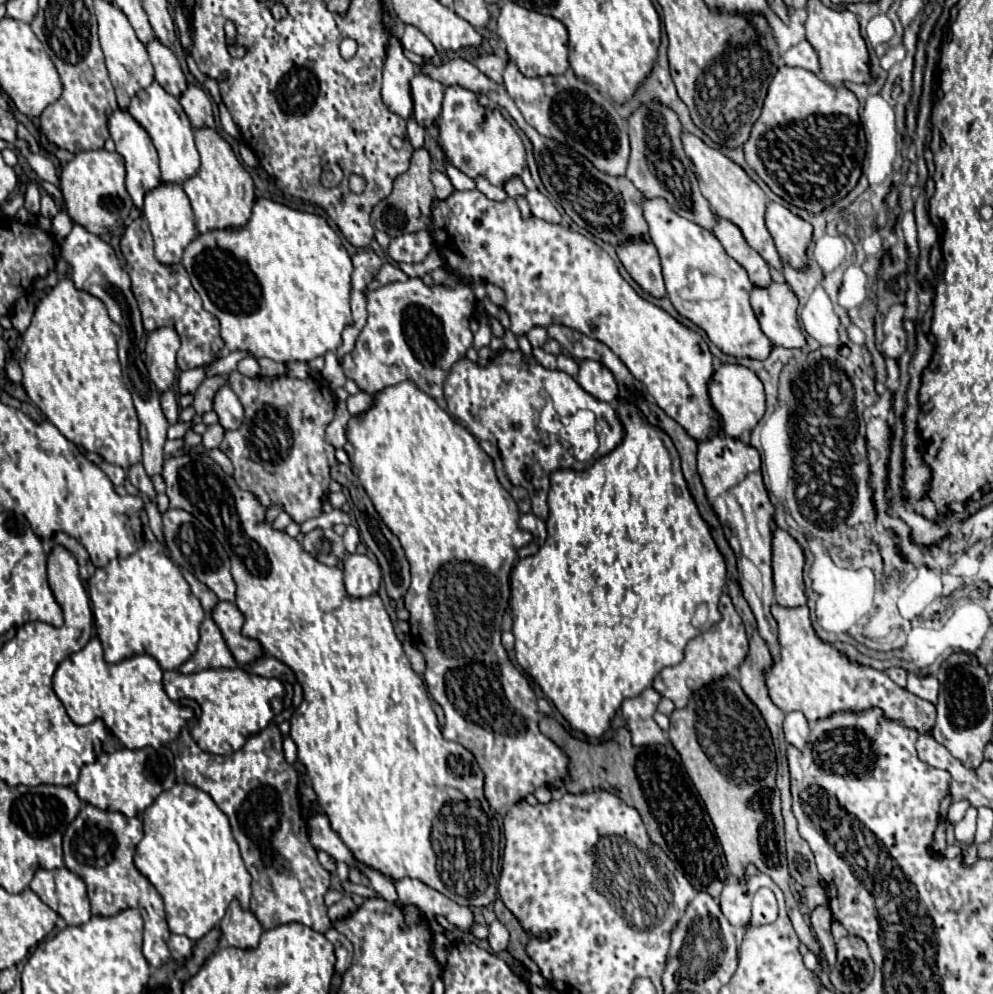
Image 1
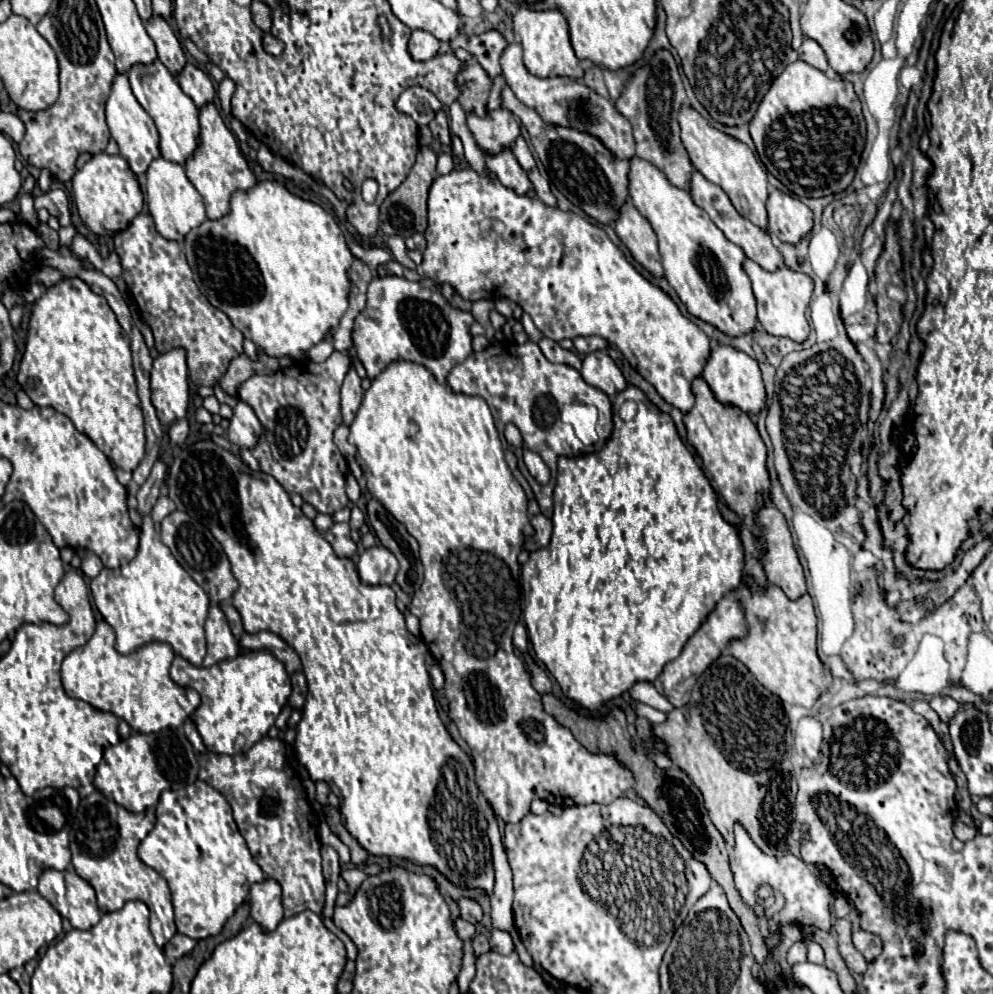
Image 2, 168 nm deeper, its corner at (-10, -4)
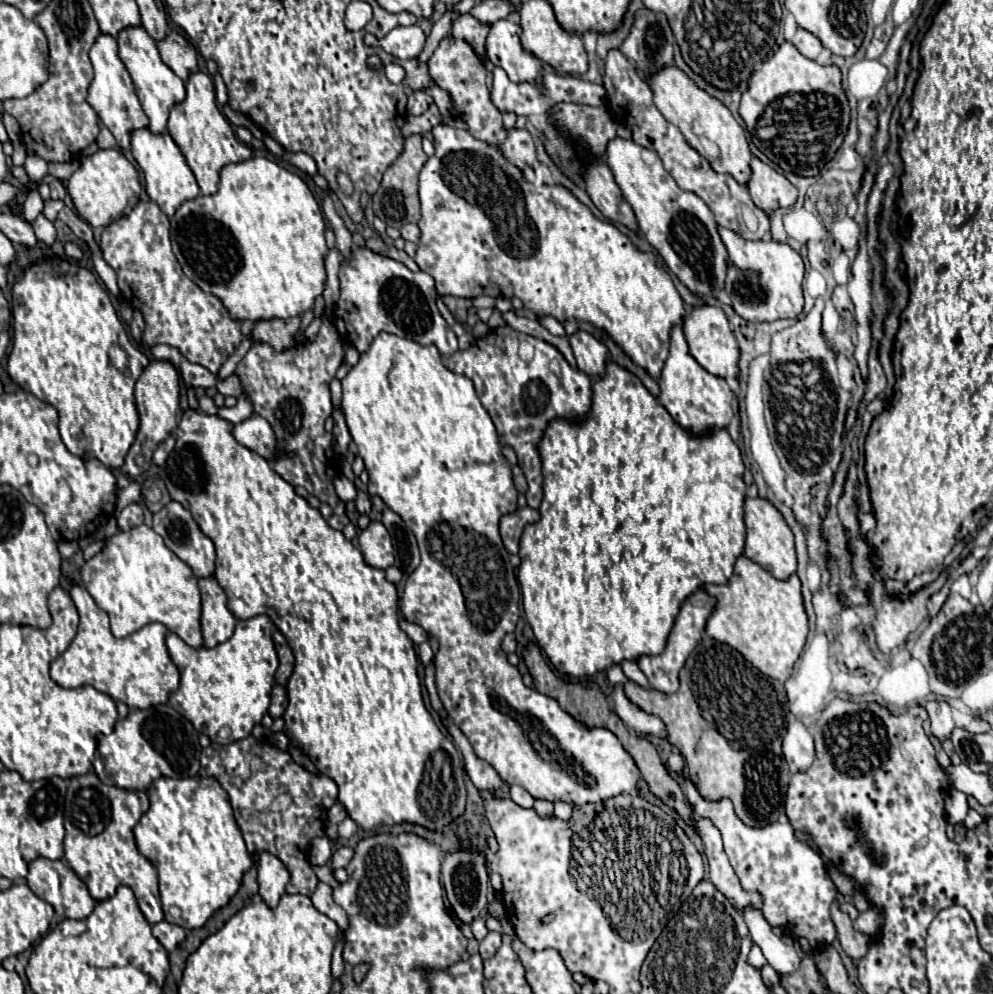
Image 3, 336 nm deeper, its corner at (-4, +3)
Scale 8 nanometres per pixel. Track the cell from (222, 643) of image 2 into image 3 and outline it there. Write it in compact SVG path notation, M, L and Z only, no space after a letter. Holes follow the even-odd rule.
M209 577L199 581L201 589L201 631L203 631L203 645L213 647L227 641L235 629L235 617L227 609L227 597L219 583Z

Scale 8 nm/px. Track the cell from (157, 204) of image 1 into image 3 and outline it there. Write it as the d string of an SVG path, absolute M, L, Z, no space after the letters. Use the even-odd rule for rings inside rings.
M149 129L133 131L133 135L131 135L131 153L133 153L137 165L143 171L147 195L159 205L159 209L167 217L173 217L173 213L181 207L181 203L191 201L193 197L201 195L201 189L199 189L191 169L187 167L183 153L179 151L179 147L175 145L175 141L171 139L169 133L153 135Z

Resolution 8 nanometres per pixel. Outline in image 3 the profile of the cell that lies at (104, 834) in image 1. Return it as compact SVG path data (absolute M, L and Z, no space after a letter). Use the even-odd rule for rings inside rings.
M93 771L73 777L65 799L65 859L95 901L105 901L113 897L119 885L127 885L135 893L145 919L155 925L165 917L159 899L157 869L137 851L133 839L133 827L148 808L146 792L109 787Z

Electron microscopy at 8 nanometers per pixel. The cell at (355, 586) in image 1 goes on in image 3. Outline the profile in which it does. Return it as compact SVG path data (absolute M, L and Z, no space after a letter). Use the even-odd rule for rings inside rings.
M379 521L369 523L369 527L365 531L361 531L357 541L359 541L359 549L361 549L367 565L377 567L377 569L387 569L393 565L395 557L393 557L391 537L389 537L387 529L383 527L383 523L379 523Z

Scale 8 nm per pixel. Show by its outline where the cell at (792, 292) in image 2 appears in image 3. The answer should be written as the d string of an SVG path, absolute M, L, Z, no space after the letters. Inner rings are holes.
M719 227L721 239L729 251L731 265L727 269L727 295L733 299L733 309L747 321L777 321L795 319L803 313L803 259L791 247L769 241L745 241L737 233Z

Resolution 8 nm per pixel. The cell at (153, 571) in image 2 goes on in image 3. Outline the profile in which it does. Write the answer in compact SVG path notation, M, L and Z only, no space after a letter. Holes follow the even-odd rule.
M147 525L111 537L105 547L81 567L81 585L109 615L111 633L115 637L127 637L149 623L161 623L171 633L179 635L189 647L199 649L203 645L197 577L187 563L165 547L161 535Z

